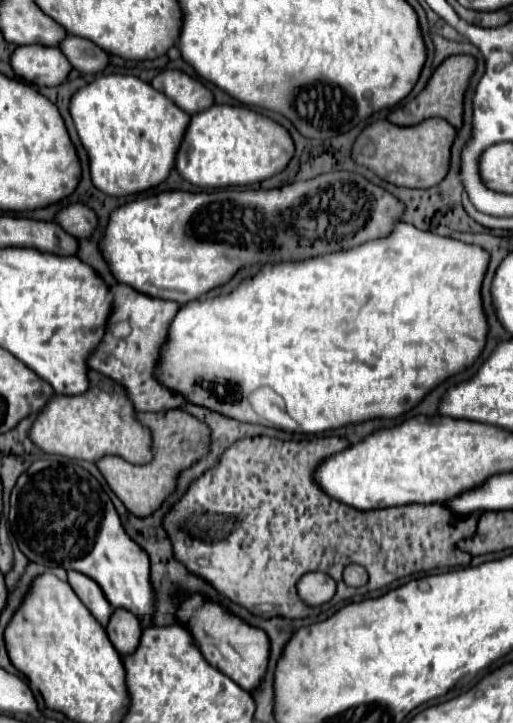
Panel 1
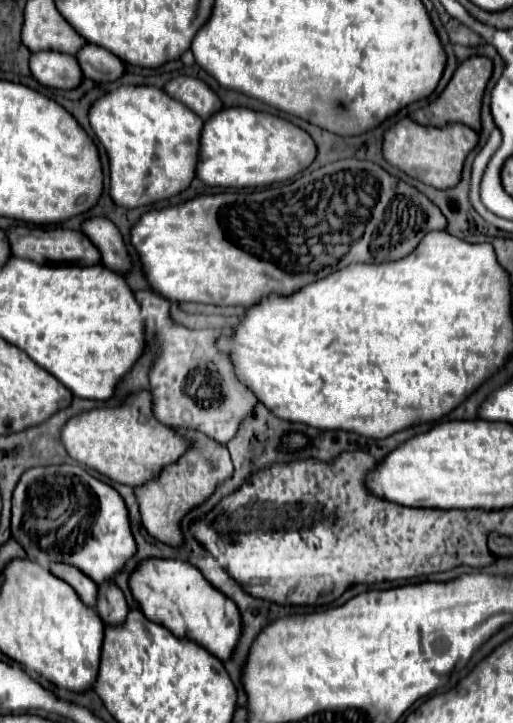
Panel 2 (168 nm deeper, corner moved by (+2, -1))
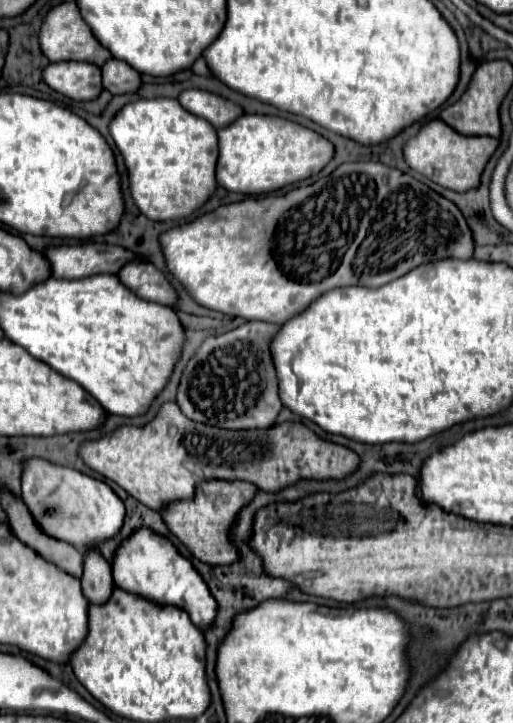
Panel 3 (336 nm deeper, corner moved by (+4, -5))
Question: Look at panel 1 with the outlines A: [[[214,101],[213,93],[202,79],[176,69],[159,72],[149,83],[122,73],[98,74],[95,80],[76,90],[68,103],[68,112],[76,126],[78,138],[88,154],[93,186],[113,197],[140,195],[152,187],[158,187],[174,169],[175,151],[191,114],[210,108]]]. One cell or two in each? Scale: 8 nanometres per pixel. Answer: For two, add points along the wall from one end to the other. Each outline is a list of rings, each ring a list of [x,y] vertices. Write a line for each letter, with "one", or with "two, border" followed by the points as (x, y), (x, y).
A: two, border (149, 82), (155, 89), (164, 93), (179, 108), (190, 115)

